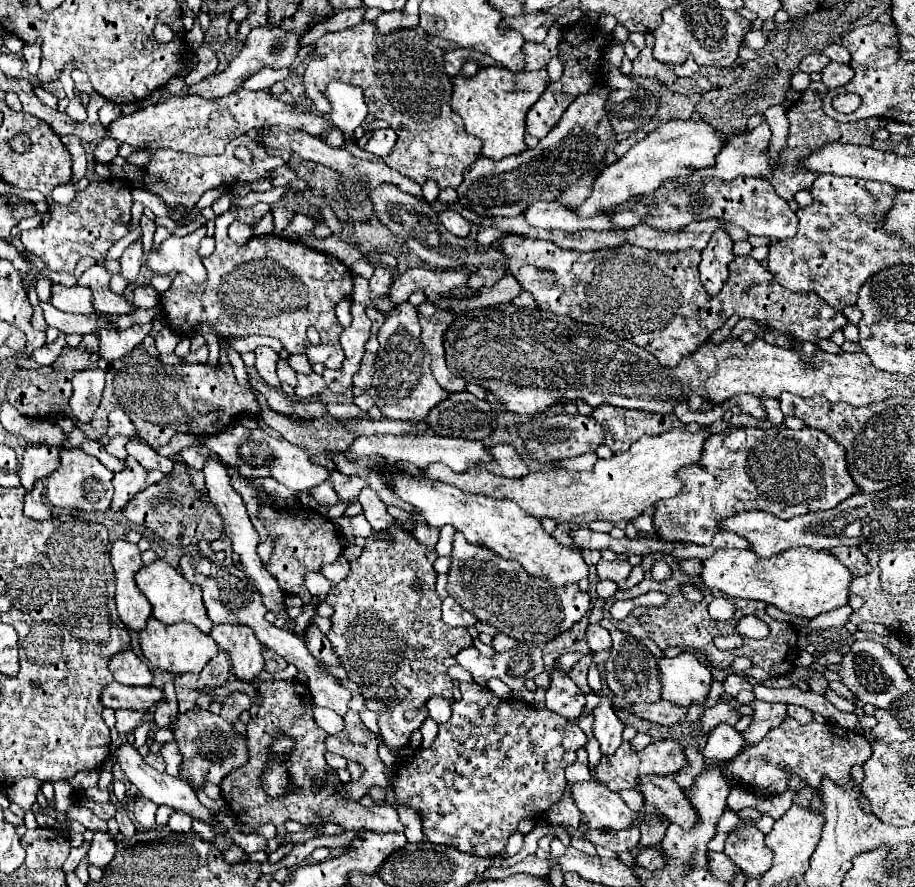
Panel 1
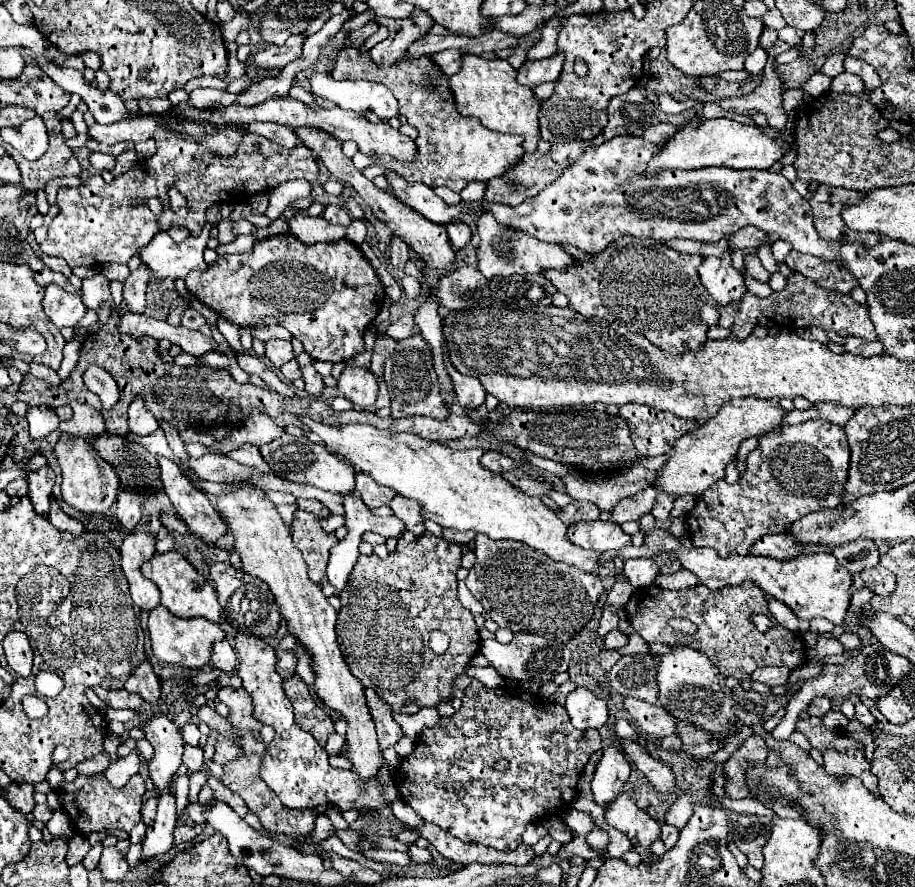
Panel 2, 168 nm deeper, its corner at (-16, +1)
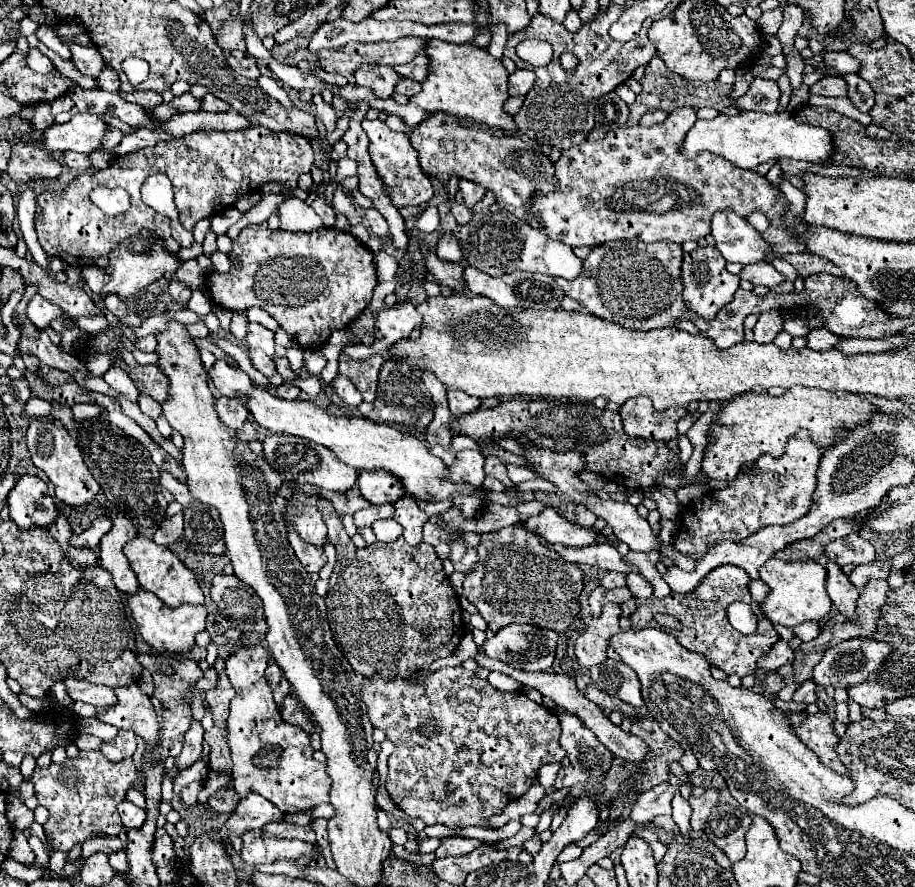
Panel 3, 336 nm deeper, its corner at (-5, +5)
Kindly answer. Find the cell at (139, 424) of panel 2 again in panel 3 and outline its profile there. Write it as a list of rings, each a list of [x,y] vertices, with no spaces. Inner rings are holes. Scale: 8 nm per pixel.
[[[119,365],[109,367],[109,371],[103,375],[103,379],[105,379],[105,383],[107,383],[109,387],[117,389],[117,391],[123,393],[129,401],[137,403],[137,395],[139,395],[139,391],[137,391],[137,387],[133,385],[133,381],[129,379],[129,375],[127,375]]]

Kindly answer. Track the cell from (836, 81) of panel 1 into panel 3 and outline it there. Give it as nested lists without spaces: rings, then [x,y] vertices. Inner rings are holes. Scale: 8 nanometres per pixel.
[[[823,77],[809,89],[809,93],[811,95],[825,95],[825,97],[845,97],[847,83],[843,81],[843,77]]]

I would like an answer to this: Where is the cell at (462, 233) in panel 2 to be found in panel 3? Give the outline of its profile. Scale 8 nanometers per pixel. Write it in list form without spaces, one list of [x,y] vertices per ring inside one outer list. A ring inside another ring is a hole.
[[[445,233],[439,243],[437,243],[437,257],[443,257],[443,261],[453,261],[453,263],[461,263],[463,261],[463,253],[459,247],[459,241],[453,233]]]

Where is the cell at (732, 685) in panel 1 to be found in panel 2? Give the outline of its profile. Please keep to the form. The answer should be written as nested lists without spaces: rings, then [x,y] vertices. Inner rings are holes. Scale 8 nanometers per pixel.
[[[764,667],[764,669],[756,669],[750,679],[760,681],[768,687],[778,687],[788,681],[788,675],[790,675],[790,669],[786,667]]]

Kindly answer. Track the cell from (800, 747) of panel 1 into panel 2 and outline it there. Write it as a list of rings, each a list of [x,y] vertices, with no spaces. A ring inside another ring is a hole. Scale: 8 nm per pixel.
[[[808,717],[808,719],[798,719],[796,723],[796,731],[800,731],[814,749],[818,749],[820,753],[828,751],[828,749],[836,749],[836,751],[844,751],[848,753],[848,749],[856,749],[856,751],[864,751],[864,743],[856,741],[854,737],[850,737],[846,731],[836,731],[836,729],[826,729],[820,717]]]

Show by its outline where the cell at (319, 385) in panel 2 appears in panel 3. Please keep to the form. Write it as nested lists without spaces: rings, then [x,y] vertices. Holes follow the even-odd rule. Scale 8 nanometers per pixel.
[[[273,357],[273,361],[275,361],[275,369],[277,369],[277,373],[285,379],[285,381],[293,381],[297,375],[291,371],[291,367],[289,367],[289,361],[287,361],[287,357]]]

